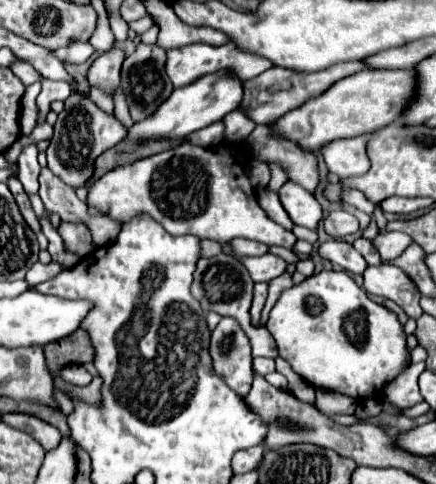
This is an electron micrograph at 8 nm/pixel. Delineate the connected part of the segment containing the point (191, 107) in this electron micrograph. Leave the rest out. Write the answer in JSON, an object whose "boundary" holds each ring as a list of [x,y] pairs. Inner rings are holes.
{"boundary":[[[214,72],[214,74],[206,74],[202,78],[198,78],[196,82],[192,82],[190,86],[184,88],[176,88],[170,98],[156,110],[154,116],[134,124],[128,130],[128,138],[134,138],[138,142],[142,142],[144,138],[180,138],[180,136],[188,136],[196,130],[202,130],[218,120],[222,120],[228,112],[236,110],[242,102],[242,80],[236,78],[232,72]]]}

